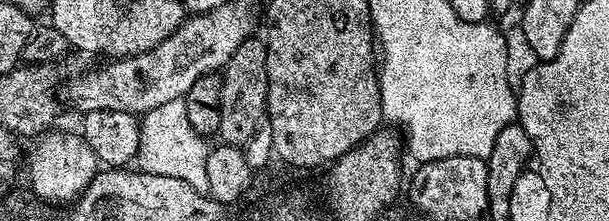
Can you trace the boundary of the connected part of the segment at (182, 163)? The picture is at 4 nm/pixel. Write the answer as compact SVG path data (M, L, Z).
M183 99L160 104L140 120L140 145L135 161L143 173L170 175L195 187L200 193L208 194L207 157L210 151L208 140L194 131L186 113Z

